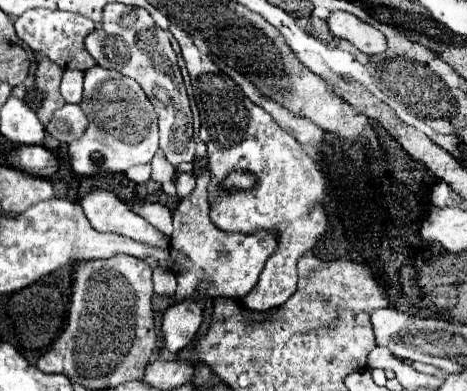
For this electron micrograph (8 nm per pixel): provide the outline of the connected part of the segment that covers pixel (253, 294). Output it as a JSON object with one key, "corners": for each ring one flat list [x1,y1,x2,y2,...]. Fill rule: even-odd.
{"corners":[[174,25,174,27,170,27,170,33,176,37,180,51,182,51,182,57,184,57,184,63,186,63,186,69,190,73,194,99,196,99,196,107,200,111,200,121,202,121,200,139,208,147,208,169,210,169,208,193,210,193,210,219,212,219,212,223,218,229,230,231,230,233,268,231,268,233,276,235,278,247,276,247,274,255,270,255,270,259,266,261,266,267,260,273,256,287,242,299,242,303,252,311,268,311,272,307,286,303,288,297,296,291,296,281,298,281,296,261,300,259,300,255,304,255,306,251,310,251,316,245,316,241,322,237,322,233,328,227,328,217,326,217,326,209,324,209,328,181,324,179,324,175,320,173,316,163,302,151,300,143,296,139,292,139,284,129,280,129,270,113,266,113,262,107,254,105,242,93,242,89,238,85,234,85,234,81,212,63,212,59,208,55,200,53,182,29,178,29],[232,171,252,173,256,177,254,187,248,191,234,189,234,187,224,189,222,185]]}

